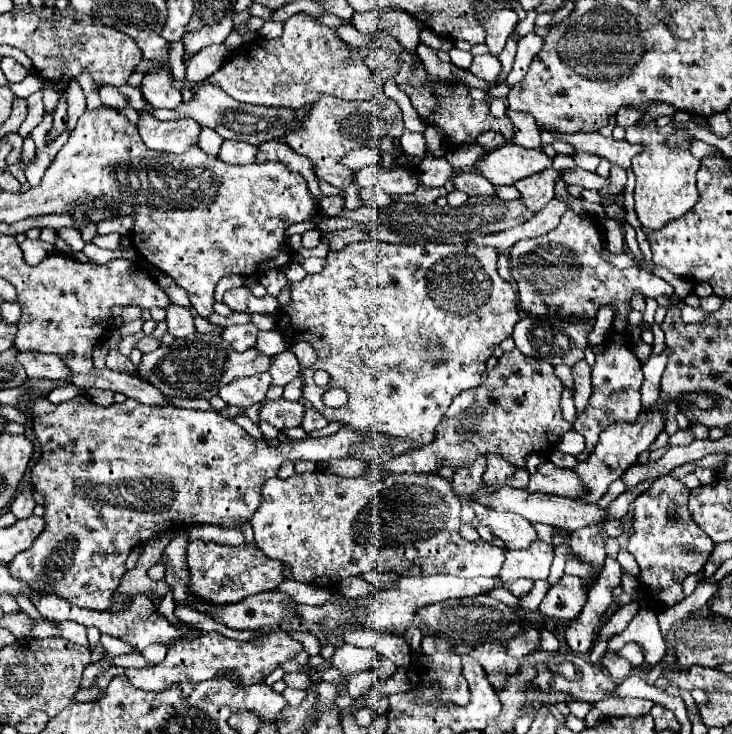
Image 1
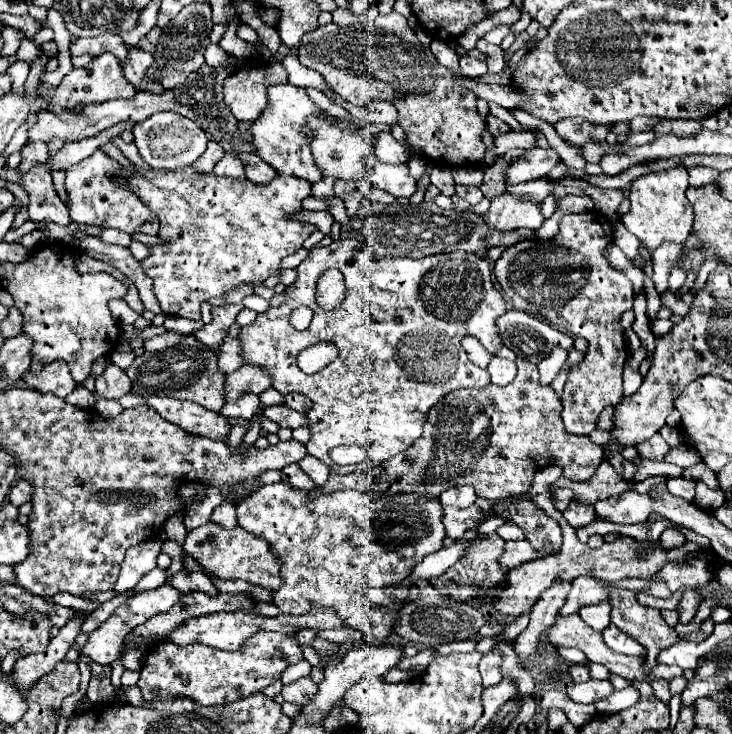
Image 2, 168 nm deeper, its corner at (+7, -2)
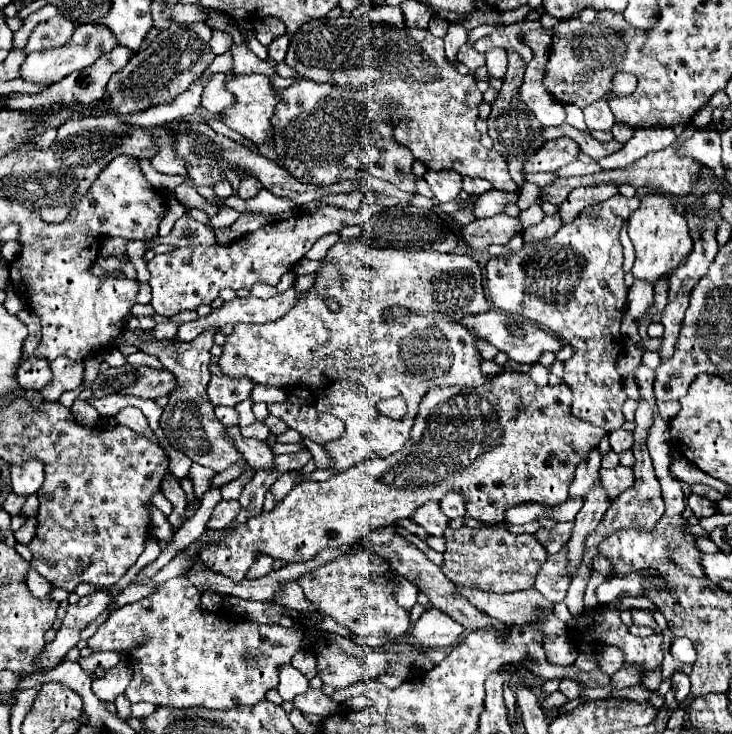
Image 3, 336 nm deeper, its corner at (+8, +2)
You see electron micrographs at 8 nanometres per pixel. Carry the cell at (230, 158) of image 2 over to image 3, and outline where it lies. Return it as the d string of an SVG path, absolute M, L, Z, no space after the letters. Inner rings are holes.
M221 180L219 184L215 184L215 202L217 202L217 206L225 206L223 202L225 202L231 194L233 194L233 190L231 190L229 180Z

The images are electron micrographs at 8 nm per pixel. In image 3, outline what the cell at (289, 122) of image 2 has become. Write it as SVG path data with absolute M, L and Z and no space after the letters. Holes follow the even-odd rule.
M229 74L227 78L227 90L235 96L235 104L227 108L227 112L221 112L221 120L241 136L249 138L251 142L265 142L273 136L273 126L271 126L271 116L275 112L275 104L279 96L273 92L271 80L263 74Z

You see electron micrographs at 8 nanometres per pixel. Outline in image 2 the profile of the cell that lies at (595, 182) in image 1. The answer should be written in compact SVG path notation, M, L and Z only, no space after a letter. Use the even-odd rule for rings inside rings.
M540 178L540 180L528 182L528 184L512 186L512 188L508 188L508 190L514 192L514 194L526 194L526 192L528 192L532 198L538 196L538 202L542 202L542 200L554 190L554 186L556 186L556 180L552 180L552 178Z

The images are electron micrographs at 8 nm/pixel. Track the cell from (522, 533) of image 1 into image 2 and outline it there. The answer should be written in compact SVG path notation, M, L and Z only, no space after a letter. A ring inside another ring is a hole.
M444 506L444 526L446 526L446 536L450 538L462 538L468 530L474 530L480 520L486 520L488 514L484 514L480 508L470 506L466 510Z

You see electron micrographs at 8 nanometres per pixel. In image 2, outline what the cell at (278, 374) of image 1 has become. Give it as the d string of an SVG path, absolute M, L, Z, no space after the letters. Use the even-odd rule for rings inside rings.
M244 364L236 372L228 374L226 380L226 400L236 400L244 392L262 394L264 390L272 388L272 378L264 368L256 368L256 364Z

